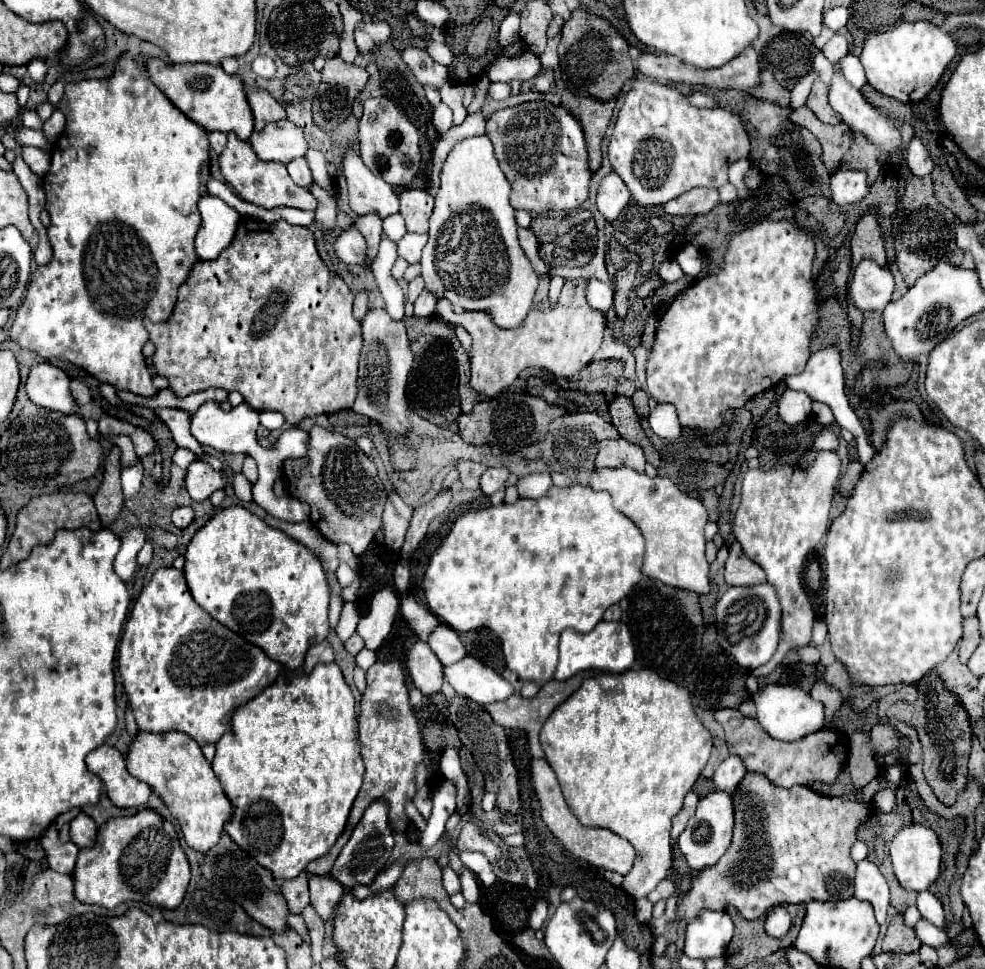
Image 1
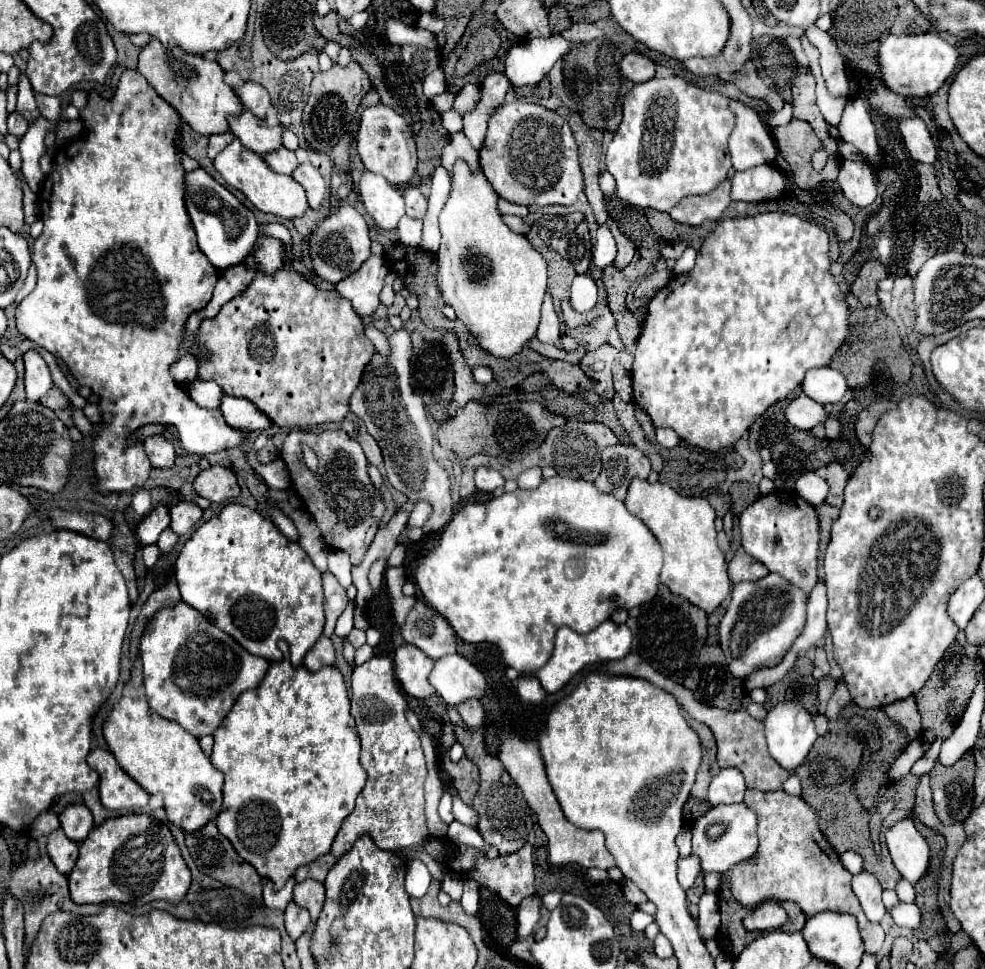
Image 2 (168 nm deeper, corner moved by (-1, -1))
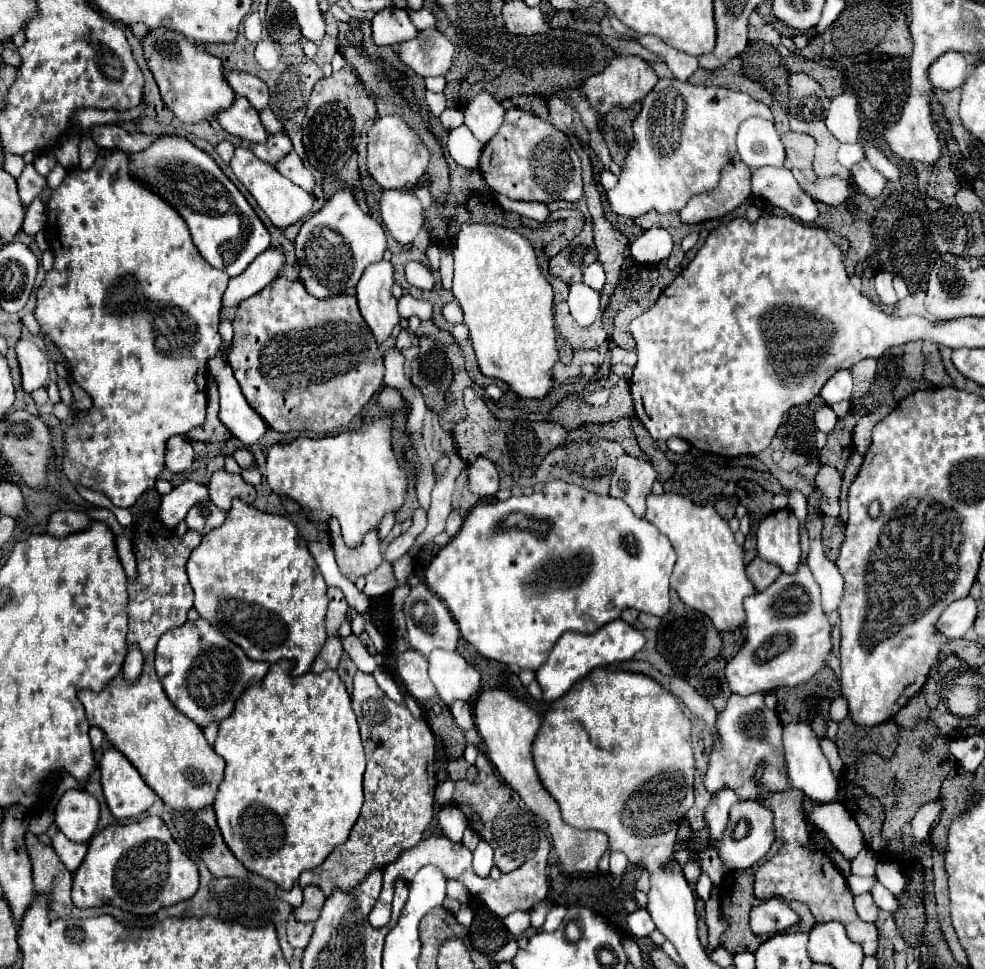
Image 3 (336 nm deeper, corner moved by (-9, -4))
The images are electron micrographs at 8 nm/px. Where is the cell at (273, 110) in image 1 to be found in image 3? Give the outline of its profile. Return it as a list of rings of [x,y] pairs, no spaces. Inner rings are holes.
[[[225,72],[227,84],[233,88],[235,94],[243,94],[255,110],[263,110],[269,100],[269,90],[263,80],[245,72]]]

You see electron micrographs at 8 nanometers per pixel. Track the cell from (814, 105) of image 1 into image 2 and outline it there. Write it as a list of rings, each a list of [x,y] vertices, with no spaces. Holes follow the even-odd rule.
[[[811,73],[797,75],[793,79],[791,89],[793,89],[793,117],[805,119],[815,129],[817,137],[825,147],[825,151],[817,151],[813,155],[813,167],[821,169],[827,157],[837,151],[837,137],[833,137],[831,125],[823,119],[823,115],[815,105],[815,77]]]

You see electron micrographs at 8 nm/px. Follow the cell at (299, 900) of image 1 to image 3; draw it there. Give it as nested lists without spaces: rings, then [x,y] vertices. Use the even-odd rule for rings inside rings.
[[[289,916],[289,920],[287,920],[287,940],[293,948],[305,948],[311,934],[313,934],[313,924],[299,922],[293,916]]]

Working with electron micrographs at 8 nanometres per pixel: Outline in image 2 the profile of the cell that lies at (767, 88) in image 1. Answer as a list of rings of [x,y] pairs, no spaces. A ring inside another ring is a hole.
[[[751,61],[745,63],[743,71],[737,71],[737,73],[721,73],[719,77],[721,77],[723,81],[731,81],[741,93],[765,101],[773,111],[779,111],[779,109],[783,107],[783,103],[785,103],[777,91],[769,89],[769,87],[759,79],[759,75],[755,73],[755,67],[753,67]]]

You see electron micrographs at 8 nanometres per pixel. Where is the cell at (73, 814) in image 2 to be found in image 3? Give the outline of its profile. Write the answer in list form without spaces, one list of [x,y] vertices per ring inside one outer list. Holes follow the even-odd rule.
[[[67,790],[55,808],[55,826],[73,842],[89,842],[99,822],[99,802],[87,790]]]

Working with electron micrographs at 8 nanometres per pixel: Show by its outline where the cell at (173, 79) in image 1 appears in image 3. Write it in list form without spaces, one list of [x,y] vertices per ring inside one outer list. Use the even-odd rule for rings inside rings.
[[[167,28],[149,30],[147,36],[141,40],[141,46],[149,70],[161,90],[163,102],[181,122],[201,122],[205,118],[213,118],[219,110],[231,106],[235,94],[231,86],[227,86],[219,58],[207,54],[203,48],[189,42],[179,32]]]

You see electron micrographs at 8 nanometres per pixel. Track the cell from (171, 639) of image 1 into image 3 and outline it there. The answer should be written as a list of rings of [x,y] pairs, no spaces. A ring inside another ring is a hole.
[[[199,618],[197,622],[185,622],[185,626],[167,630],[159,638],[155,650],[155,670],[173,706],[199,728],[205,728],[211,722],[227,718],[245,688],[261,682],[269,664],[253,662],[239,646],[215,630],[207,620]]]

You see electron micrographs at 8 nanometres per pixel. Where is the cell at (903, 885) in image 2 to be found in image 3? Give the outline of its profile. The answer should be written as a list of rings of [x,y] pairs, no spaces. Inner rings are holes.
[[[881,860],[877,864],[877,878],[893,894],[901,894],[905,890],[905,876],[895,860]]]

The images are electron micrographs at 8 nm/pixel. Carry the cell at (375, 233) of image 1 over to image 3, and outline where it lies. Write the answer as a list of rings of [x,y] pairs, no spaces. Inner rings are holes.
[[[387,260],[371,264],[357,284],[359,310],[369,324],[377,344],[383,344],[393,328],[401,324],[397,312],[397,298],[391,294],[393,286],[393,266]]]

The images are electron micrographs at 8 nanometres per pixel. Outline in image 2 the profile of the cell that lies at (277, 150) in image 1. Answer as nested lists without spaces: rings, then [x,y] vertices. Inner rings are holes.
[[[247,109],[239,117],[231,117],[229,127],[243,147],[261,157],[283,147],[283,123],[269,127],[265,119],[251,115],[251,111]]]

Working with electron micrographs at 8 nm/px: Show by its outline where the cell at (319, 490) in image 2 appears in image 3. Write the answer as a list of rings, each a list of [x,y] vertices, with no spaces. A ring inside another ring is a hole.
[[[331,526],[331,548],[335,552],[337,566],[345,578],[355,582],[361,576],[367,576],[381,564],[381,546],[377,532],[367,534],[363,546],[351,550],[343,546],[343,538],[339,534],[339,526]]]

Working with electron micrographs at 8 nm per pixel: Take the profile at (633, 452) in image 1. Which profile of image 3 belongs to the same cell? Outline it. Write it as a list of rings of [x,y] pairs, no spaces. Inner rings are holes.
[[[623,454],[617,460],[609,494],[613,498],[625,500],[635,516],[645,518],[645,498],[651,494],[655,476],[657,472],[649,462]]]

